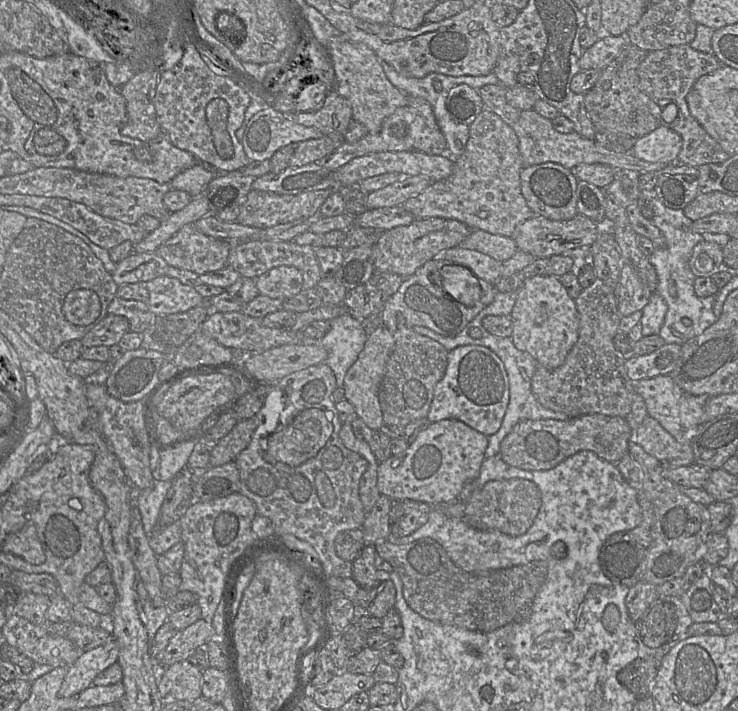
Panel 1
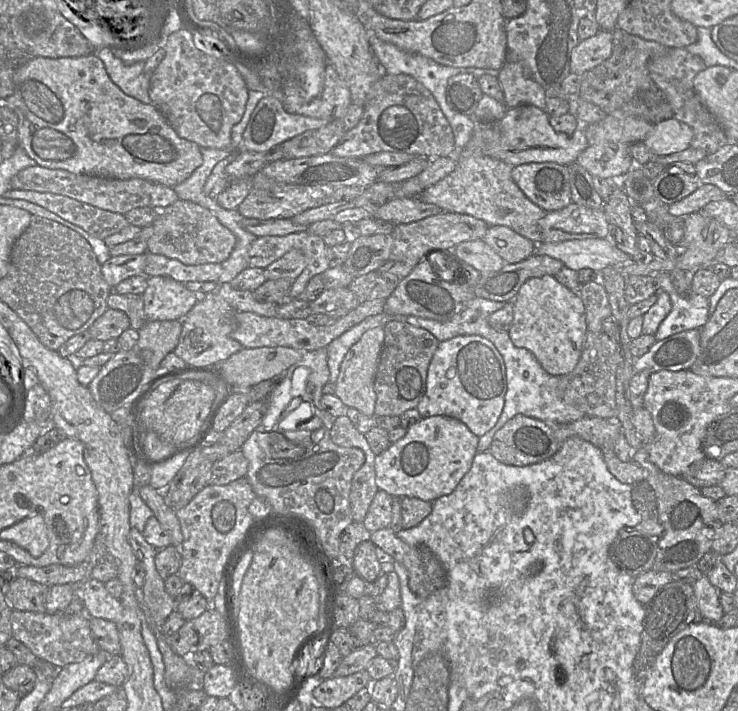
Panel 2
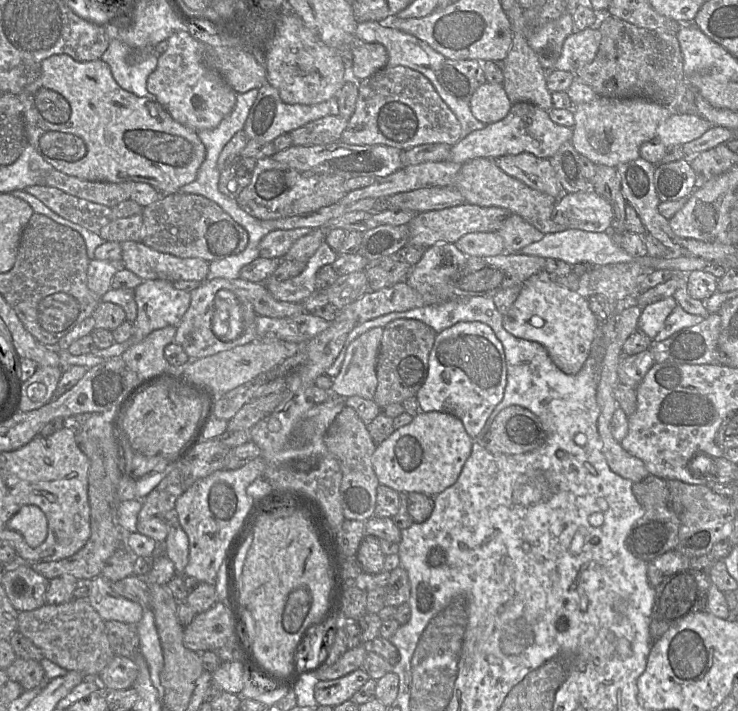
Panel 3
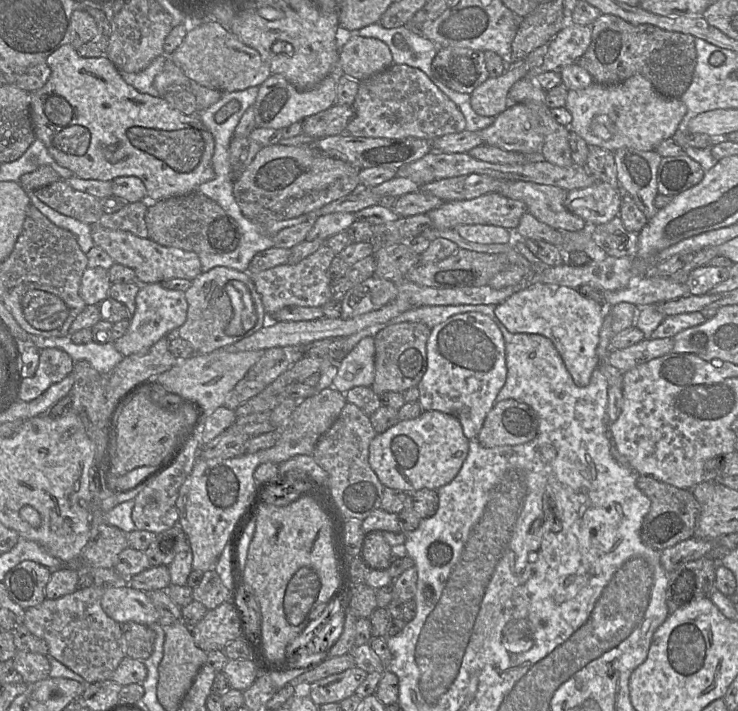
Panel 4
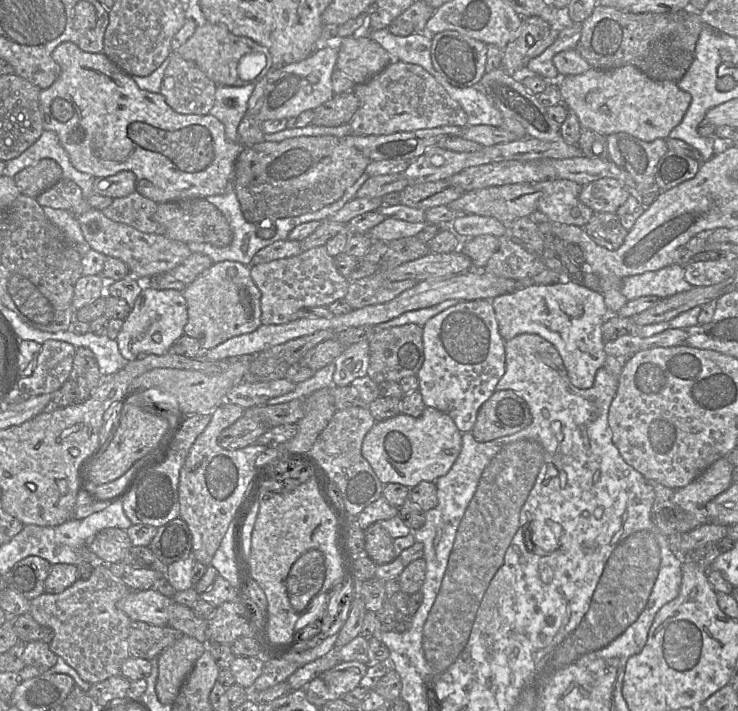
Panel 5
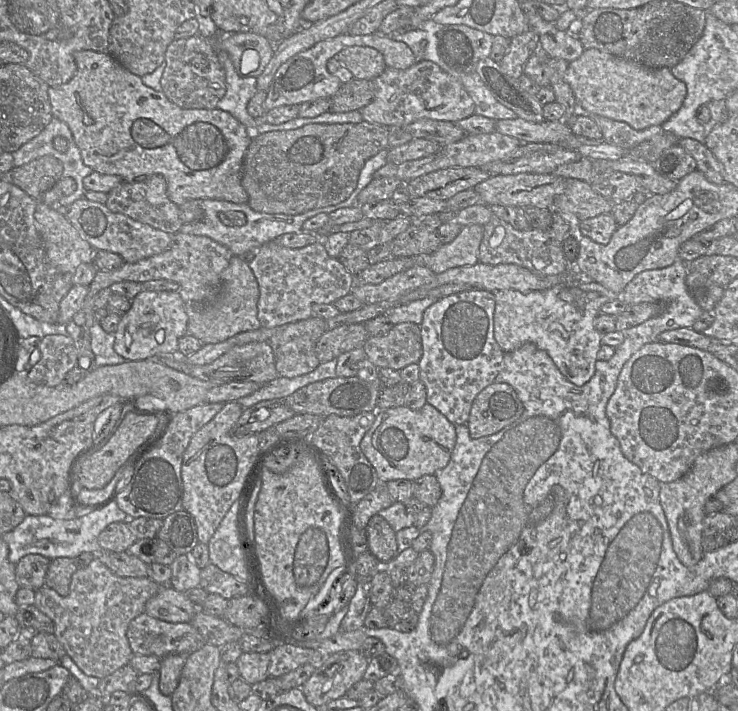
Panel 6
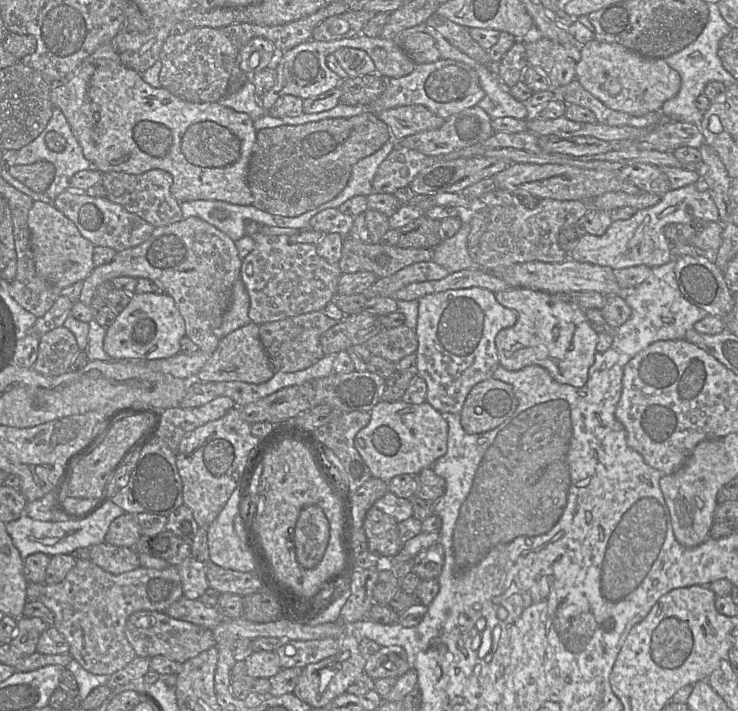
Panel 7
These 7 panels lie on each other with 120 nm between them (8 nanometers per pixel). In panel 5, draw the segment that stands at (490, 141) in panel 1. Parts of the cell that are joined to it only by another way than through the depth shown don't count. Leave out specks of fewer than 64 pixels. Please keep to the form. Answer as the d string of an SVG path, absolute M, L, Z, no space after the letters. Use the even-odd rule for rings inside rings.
M565 179L544 180L535 184L540 191L537 210L552 222L575 225L584 229L596 215L579 199L583 186Z

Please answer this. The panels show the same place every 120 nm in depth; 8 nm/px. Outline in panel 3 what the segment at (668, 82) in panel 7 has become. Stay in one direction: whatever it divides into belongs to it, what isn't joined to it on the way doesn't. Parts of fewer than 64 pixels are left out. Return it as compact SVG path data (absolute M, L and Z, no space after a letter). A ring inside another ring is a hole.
M597 97L572 109L575 125L571 140L575 150L596 165L617 167L638 159L640 146L656 138L658 128L673 114L662 105L642 97Z

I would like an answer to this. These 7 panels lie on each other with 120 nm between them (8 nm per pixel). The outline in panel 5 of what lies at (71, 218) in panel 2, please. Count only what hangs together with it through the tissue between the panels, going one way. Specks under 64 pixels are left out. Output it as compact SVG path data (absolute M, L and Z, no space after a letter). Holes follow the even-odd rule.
M64 178L39 194L36 200L42 207L64 209L75 216L80 216L91 209L81 188L74 181Z

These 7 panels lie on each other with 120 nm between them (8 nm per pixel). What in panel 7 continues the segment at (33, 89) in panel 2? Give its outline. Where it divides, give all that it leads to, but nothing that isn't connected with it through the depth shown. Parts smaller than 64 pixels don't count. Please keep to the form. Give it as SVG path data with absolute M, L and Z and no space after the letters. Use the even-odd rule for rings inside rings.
M87 57L77 72L61 84L52 85L50 100L54 107L59 108L66 117L72 132L82 147L85 158L101 173L124 172L128 174L142 174L151 169L164 170L172 176L170 188L172 196L179 202L193 200L219 200L227 203L249 206L253 204L253 195L247 183L248 164L253 147L256 142L257 130L254 127L252 118L242 112L223 106L219 102L193 103L185 101L171 94L168 90L159 87L154 88L147 84L140 73L127 68L120 61L113 61L107 58Z

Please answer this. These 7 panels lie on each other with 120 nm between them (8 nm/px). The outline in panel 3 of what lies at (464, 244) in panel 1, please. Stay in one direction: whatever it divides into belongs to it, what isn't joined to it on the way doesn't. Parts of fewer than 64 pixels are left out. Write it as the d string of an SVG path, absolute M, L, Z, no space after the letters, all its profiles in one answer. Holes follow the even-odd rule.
M516 214L511 215L497 232L503 239L506 254L517 254L544 237L542 232Z

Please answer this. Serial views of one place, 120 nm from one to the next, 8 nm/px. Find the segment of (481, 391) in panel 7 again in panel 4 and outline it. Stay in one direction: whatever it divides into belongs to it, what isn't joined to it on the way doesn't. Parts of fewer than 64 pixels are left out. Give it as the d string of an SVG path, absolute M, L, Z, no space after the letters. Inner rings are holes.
M518 400L495 403L486 416L477 440L484 447L517 445L532 441L538 434L538 418L534 409Z

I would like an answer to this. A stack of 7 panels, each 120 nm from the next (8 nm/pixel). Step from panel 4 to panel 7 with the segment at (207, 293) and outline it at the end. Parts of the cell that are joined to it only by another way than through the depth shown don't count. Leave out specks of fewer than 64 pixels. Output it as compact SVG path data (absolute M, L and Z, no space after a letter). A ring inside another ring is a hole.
M238 278L232 289L231 303L223 315L222 323L215 330L215 335L222 339L231 332L251 322L249 317L250 299L241 278Z

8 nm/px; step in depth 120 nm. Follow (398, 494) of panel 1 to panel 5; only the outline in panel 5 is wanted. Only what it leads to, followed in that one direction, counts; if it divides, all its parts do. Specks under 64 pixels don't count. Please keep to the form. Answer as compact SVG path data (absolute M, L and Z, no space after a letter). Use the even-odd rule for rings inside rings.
M426 406L419 417L401 413L375 422L363 439L361 454L383 485L398 483L412 488L422 481L435 482L449 472L460 454L462 434L449 415Z

